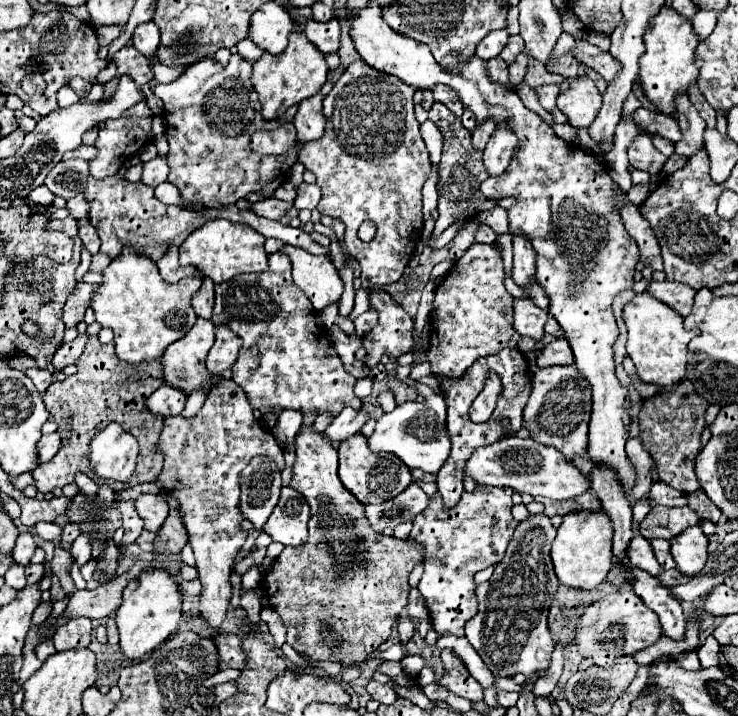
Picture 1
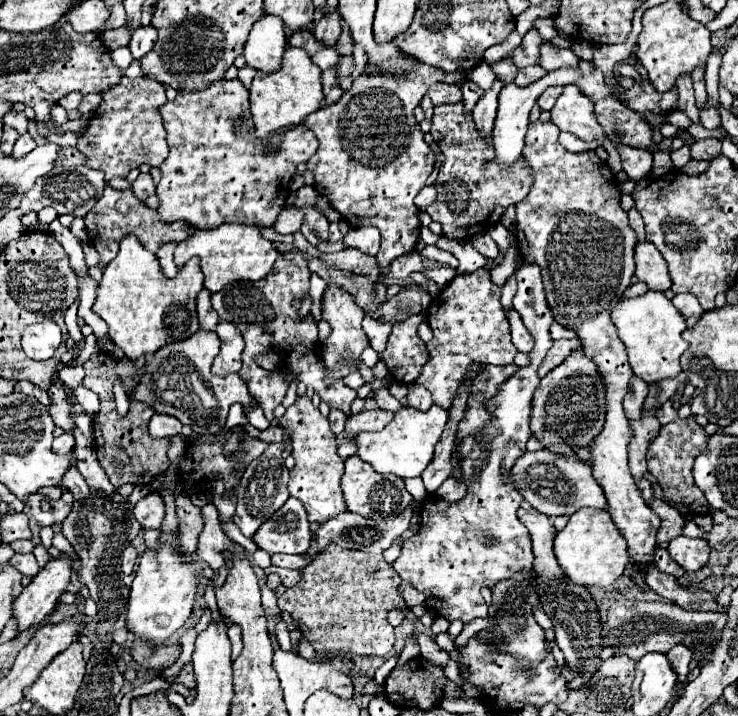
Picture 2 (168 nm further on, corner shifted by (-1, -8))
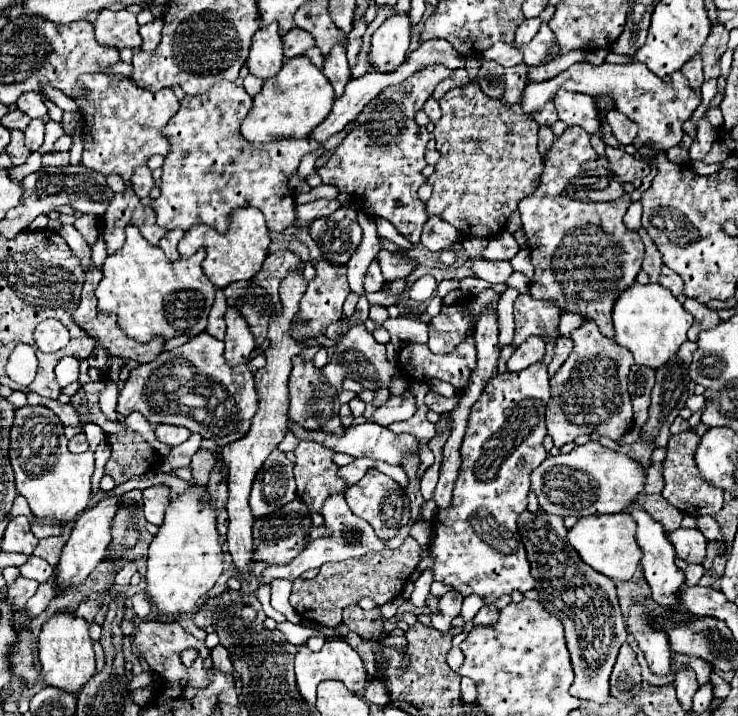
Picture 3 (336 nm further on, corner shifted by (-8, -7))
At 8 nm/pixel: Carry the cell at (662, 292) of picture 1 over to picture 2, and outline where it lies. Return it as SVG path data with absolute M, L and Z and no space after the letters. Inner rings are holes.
M683 293L683 295L675 295L673 297L673 305L677 307L677 311L681 311L681 315L687 321L687 327L693 327L699 317L703 315L703 307L699 305L699 301L695 299L695 295L691 293Z

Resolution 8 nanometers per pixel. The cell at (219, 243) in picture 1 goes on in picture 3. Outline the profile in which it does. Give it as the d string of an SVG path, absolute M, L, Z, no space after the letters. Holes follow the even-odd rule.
M248 206L242 210L234 210L234 214L230 214L230 230L226 232L218 232L210 226L192 226L178 242L178 252L182 256L192 256L196 250L204 248L206 258L202 262L202 270L216 288L226 288L232 282L256 276L260 272L264 258L268 256L268 246L270 246L270 236L264 214Z

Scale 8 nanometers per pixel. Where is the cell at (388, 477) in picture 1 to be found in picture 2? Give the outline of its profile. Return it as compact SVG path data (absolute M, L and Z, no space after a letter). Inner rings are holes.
M351 455L345 459L341 489L343 489L343 499L347 509L363 517L385 517L391 513L401 513L413 501L413 497L405 489L403 479L395 475L379 475L369 463L363 463L357 455Z

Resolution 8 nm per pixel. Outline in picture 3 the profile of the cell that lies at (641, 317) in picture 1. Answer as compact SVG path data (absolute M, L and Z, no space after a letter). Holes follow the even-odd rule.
M634 282L614 302L612 310L614 340L634 354L634 362L648 368L660 368L666 364L686 340L686 332L692 326L690 314L662 284L638 284Z

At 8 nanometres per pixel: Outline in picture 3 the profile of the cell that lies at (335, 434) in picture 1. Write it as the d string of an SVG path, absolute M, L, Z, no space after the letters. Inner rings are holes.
M404 392L402 396L396 396L396 394L390 394L388 402L380 408L374 410L372 414L372 420L376 424L382 424L382 426L390 426L392 422L398 422L398 420L410 420L416 412L416 400L412 396L412 392Z

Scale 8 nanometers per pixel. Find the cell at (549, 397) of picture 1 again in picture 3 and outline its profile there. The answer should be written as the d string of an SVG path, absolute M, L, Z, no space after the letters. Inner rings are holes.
M590 320L570 334L574 350L560 370L550 378L552 398L546 406L548 434L554 438L554 446L562 448L574 442L582 434L598 434L620 442L620 438L632 428L634 412L628 394L628 372L634 364L630 350L618 346L614 340L600 334L598 326Z

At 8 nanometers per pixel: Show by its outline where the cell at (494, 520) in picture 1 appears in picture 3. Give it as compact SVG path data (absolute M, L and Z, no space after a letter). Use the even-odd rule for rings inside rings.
M546 338L546 356L542 362L536 362L520 372L504 372L494 376L486 384L482 396L474 402L466 426L466 436L460 448L462 466L454 482L452 506L448 510L436 512L436 538L430 544L430 556L420 560L418 564L420 572L424 572L426 568L434 568L434 580L450 584L462 596L478 594L486 606L490 606L504 594L512 594L514 590L532 590L536 584L530 576L530 564L526 560L526 550L516 528L516 518L520 512L526 510L526 496L530 490L532 470L538 464L542 464L548 456L542 446L542 440L548 434L544 424L544 410L550 400L546 368L550 364L552 350L554 338Z

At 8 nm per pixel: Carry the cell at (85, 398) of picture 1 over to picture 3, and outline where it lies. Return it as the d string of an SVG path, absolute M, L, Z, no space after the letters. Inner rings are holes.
M88 382L88 384L82 386L82 390L86 394L86 408L88 408L88 414L90 414L90 422L98 424L106 432L106 438L108 438L112 449L111 457L106 462L104 472L114 478L116 485L120 485L122 482L126 482L128 478L132 478L136 474L144 474L150 468L154 468L160 462L160 456L150 448L148 442L144 442L144 438L140 434L136 434L130 428L124 428L120 422L106 420L106 416L100 412L100 406L98 406L98 394L104 390L104 386L106 386L104 382Z

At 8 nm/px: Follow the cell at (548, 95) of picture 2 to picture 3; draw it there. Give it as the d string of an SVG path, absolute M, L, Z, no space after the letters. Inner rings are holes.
M546 102L546 104L542 106L542 110L536 110L536 112L532 114L532 120L538 122L538 126L552 126L552 124L558 120L554 104L552 104L552 102Z

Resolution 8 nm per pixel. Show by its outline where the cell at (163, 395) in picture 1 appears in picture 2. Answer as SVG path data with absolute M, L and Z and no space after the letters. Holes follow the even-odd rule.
M153 415L149 421L151 437L175 437L181 433L181 423L173 415Z

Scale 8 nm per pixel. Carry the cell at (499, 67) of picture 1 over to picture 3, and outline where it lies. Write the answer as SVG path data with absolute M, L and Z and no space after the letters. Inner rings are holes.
M578 62L552 80L530 82L524 88L520 104L526 110L526 114L532 114L534 110L542 108L544 102L552 100L560 88L566 88L566 86L568 90L584 92L590 96L610 94L616 108L622 114L626 114L632 122L638 124L638 136L634 138L636 148L650 146L654 150L670 150L672 146L678 146L682 140L682 124L692 118L692 114L702 102L702 94L700 92L694 94L694 90L690 90L690 84L686 82L686 76L682 72L674 72L670 82L662 82L662 78L646 70L646 66L642 66L640 62L630 62L630 64L620 64L620 66L618 64L592 66L586 62Z

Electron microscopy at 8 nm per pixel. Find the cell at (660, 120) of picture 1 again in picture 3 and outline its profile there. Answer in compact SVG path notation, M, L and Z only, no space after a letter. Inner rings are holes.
M610 110L608 116L606 116L606 122L610 124L612 128L612 134L618 138L618 142L622 146L628 146L632 144L632 140L636 138L638 134L638 126L634 122L630 122L624 114L620 114L618 110Z

